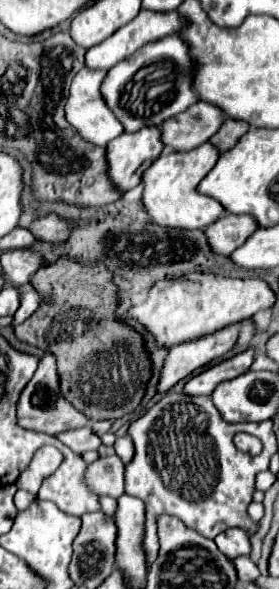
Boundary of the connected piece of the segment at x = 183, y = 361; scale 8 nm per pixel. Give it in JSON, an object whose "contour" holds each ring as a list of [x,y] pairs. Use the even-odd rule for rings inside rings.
{"contour":[[[243,320],[239,324],[227,326],[227,330],[217,330],[213,334],[195,338],[193,342],[183,342],[177,344],[169,350],[161,380],[159,380],[159,392],[171,390],[179,380],[191,376],[199,368],[211,364],[213,360],[219,360],[223,354],[227,354],[239,336],[239,328],[247,324],[249,320]]]}

